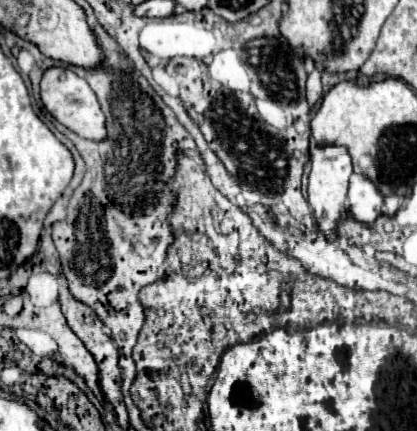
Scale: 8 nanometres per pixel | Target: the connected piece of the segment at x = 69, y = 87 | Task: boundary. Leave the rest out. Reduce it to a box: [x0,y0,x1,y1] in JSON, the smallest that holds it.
[40,68,106,140]

